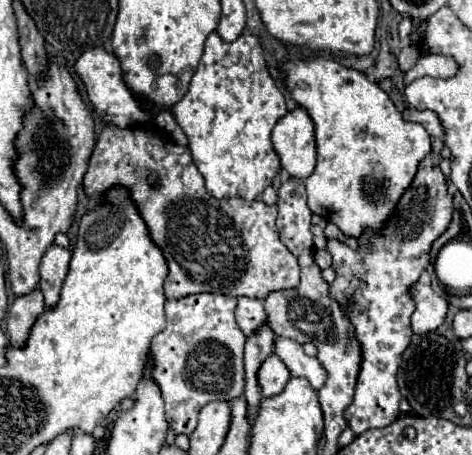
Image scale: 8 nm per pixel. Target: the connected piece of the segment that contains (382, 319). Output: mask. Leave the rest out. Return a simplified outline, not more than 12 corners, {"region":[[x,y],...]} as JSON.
{"region":[[445,130],[381,230],[327,238],[329,294],[355,328],[361,370],[343,412],[355,436],[399,414],[413,336],[409,288],[453,214]]}

